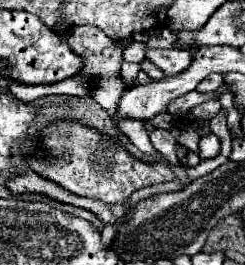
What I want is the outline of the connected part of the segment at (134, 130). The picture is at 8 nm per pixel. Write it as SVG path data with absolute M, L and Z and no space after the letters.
M124 119L124 123L120 123L118 127L120 127L120 131L122 131L124 135L130 137L130 141L132 141L144 155L152 155L152 157L158 155L158 151L156 151L156 149L152 147L152 143L150 143L150 137L148 137L148 131L146 131L144 123L136 123L136 119Z

